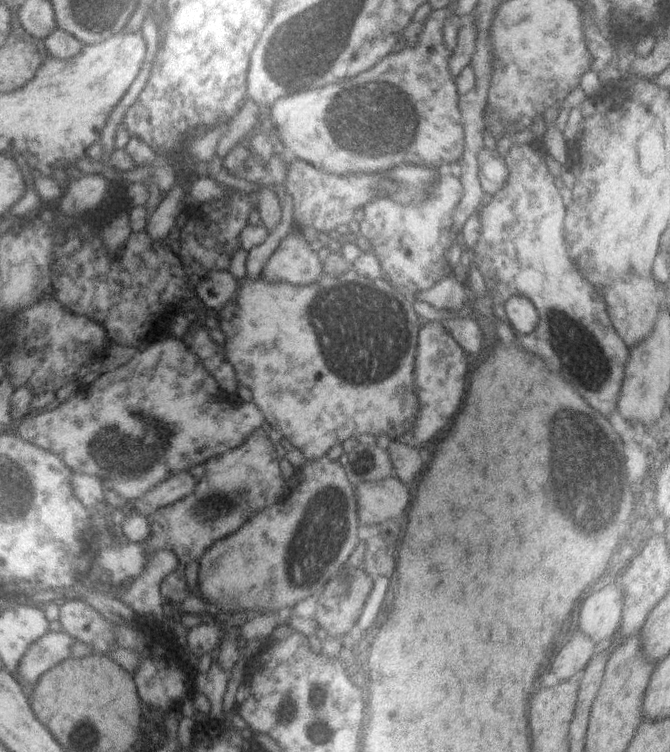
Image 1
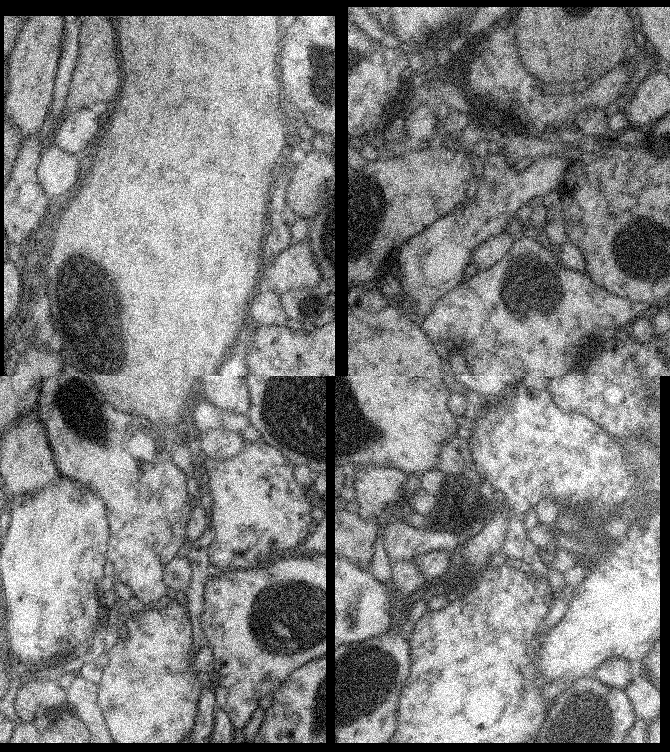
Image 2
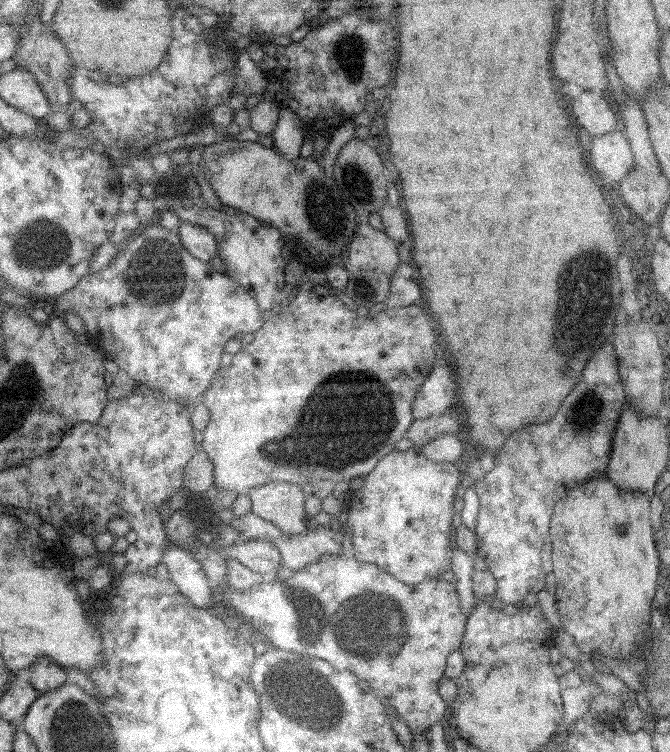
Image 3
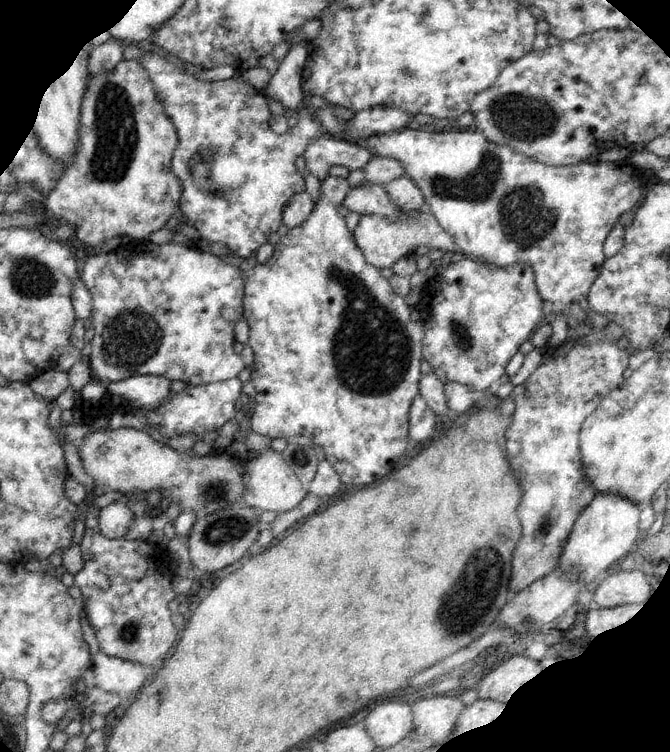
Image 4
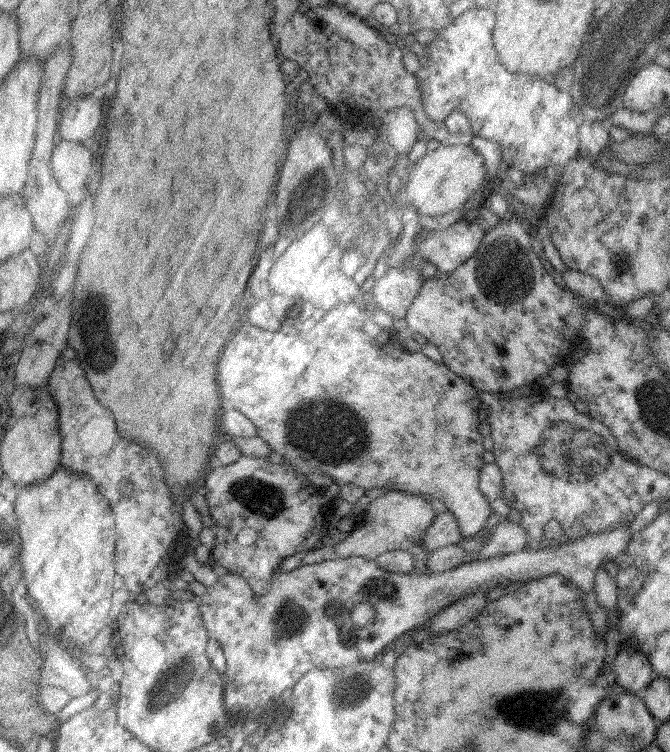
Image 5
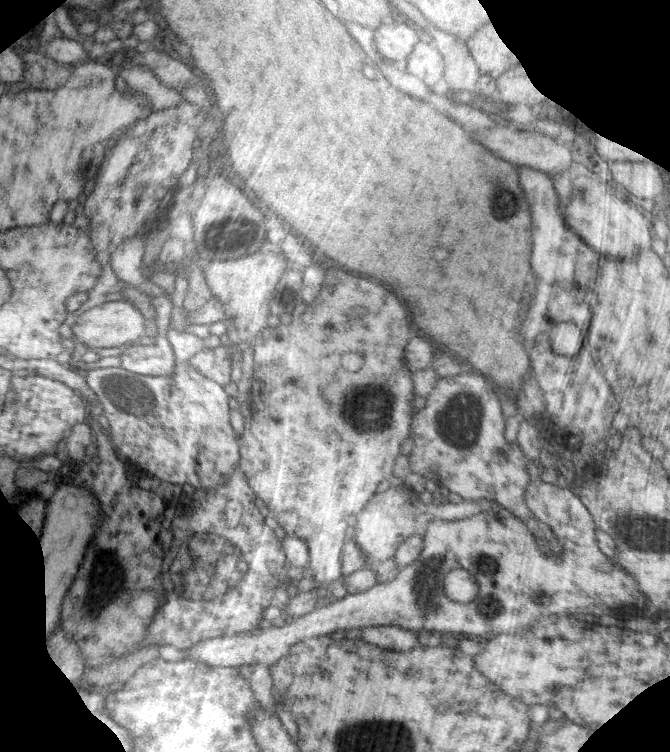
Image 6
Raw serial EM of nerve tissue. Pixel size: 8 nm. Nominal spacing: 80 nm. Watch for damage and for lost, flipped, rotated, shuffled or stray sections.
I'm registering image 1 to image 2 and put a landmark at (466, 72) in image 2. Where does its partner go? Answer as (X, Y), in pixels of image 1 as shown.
(186, 685)

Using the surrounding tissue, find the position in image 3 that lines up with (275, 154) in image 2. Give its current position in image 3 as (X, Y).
(397, 139)

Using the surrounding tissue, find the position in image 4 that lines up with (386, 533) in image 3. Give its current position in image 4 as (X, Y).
(477, 293)

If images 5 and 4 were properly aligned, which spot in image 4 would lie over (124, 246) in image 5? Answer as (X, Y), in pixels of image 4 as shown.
(396, 631)

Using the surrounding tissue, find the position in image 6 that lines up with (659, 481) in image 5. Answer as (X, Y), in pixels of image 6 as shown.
(145, 641)

